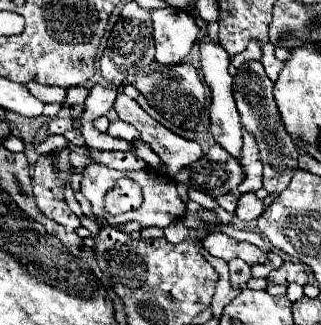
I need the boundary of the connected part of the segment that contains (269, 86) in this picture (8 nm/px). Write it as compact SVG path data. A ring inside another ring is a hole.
M252 60L239 68L233 76L233 95L242 118L242 126L250 128L258 140L258 148L262 152L264 162L264 188L270 194L280 194L288 188L294 172L298 170L298 150L294 148L294 142L290 136L286 136L286 130L282 128L276 104L274 104L273 87L274 83L266 75L262 62Z

